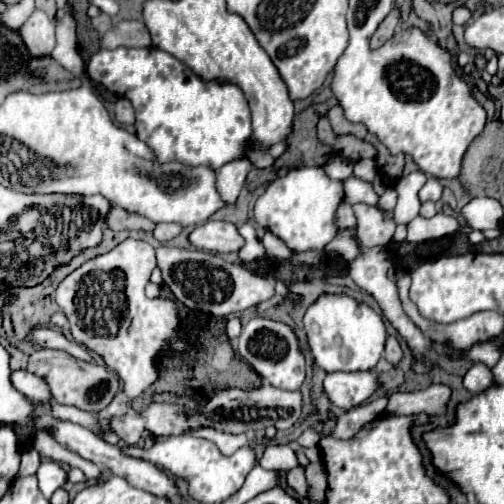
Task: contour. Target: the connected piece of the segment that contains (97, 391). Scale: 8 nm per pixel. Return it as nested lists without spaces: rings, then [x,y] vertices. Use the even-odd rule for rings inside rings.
[[[36,350],[30,354],[30,362],[28,362],[28,372],[44,378],[50,386],[52,396],[60,402],[60,404],[68,404],[68,406],[76,406],[80,410],[86,412],[100,412],[104,410],[116,396],[118,392],[118,376],[98,364],[88,364],[82,360],[74,360],[70,356],[66,356],[62,350]]]

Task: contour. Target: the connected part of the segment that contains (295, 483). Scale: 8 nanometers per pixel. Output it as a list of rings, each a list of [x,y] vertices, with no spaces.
[[[296,467],[290,470],[290,472],[288,472],[286,476],[286,482],[287,485],[290,488],[294,489],[298,494],[300,494],[301,496],[306,496],[308,485],[306,482],[304,469]]]

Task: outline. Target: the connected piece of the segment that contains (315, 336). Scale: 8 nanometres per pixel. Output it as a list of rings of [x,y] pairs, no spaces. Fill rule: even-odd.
[[[322,294],[306,308],[304,332],[312,358],[318,368],[326,372],[364,372],[372,370],[384,354],[386,328],[382,318],[366,304],[346,294]]]

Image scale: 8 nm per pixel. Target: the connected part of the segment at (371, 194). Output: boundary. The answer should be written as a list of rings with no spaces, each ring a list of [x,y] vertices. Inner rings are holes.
[[[354,176],[344,180],[344,200],[350,204],[364,202],[370,206],[378,206],[378,194],[374,192],[374,188],[368,182],[358,180]]]

